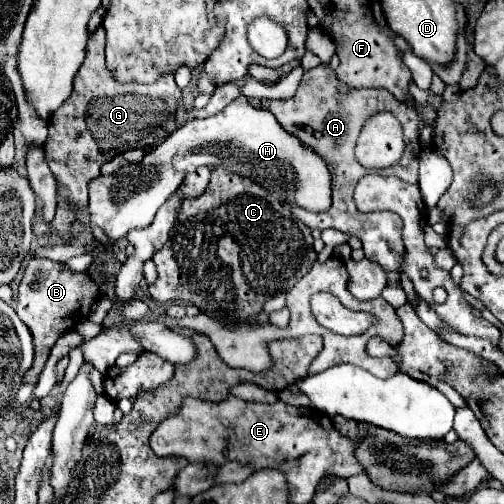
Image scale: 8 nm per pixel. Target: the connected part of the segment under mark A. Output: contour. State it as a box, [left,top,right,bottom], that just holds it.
[261,64,421,270]

